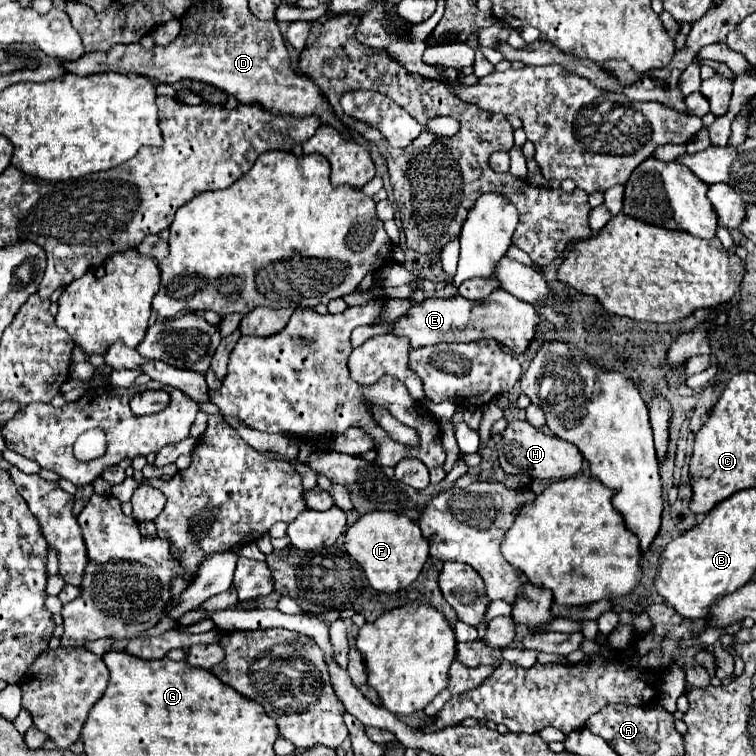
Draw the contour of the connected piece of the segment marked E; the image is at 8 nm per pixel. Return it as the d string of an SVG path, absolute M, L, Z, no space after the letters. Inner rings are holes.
M496 289L482 301L468 301L460 295L446 299L428 297L424 301L418 301L408 309L408 313L404 313L392 323L390 333L410 339L412 349L442 341L468 343L478 339L496 339L498 343L508 345L514 353L524 353L528 349L528 343L536 335L536 325L538 325L538 315L530 303L516 299L504 289Z

